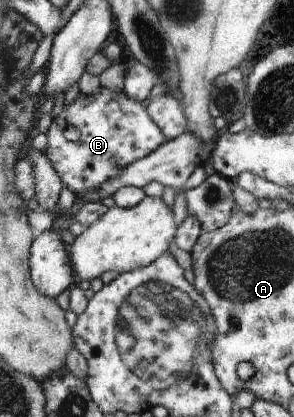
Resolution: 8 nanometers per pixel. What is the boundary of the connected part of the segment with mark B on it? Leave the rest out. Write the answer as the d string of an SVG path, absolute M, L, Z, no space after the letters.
M100 87L95 93L89 95L80 92L71 103L65 103L63 111L52 119L45 135L48 145L44 152L51 160L60 180L74 192L76 197L82 198L89 191L98 190L106 182L118 177L120 171L147 157L166 141L163 131L139 100L128 98L123 91L113 92L106 87Z

